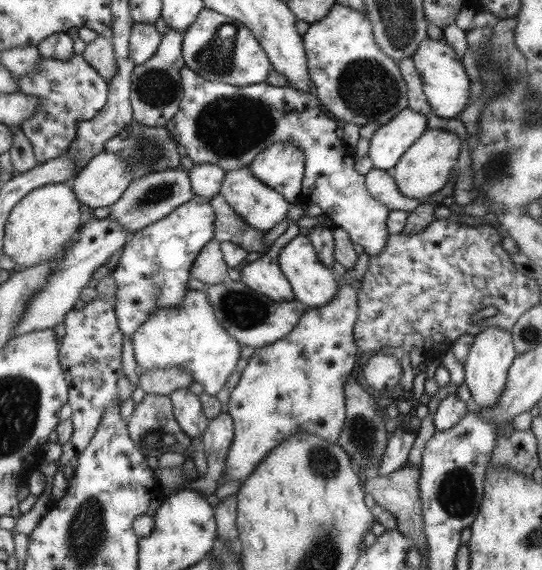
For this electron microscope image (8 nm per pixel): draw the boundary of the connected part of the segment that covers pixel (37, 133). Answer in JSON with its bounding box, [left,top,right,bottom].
[16,53,109,164]

